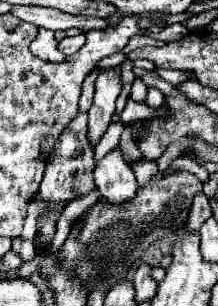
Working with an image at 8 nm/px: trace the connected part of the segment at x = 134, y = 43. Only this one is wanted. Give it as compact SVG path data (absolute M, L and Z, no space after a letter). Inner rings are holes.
M134 36L133 38L130 39L128 45L121 51L125 55L130 53L131 51L138 49L138 48L143 48L145 46L157 46L161 47L165 44L163 41L155 40L151 37L147 36Z

